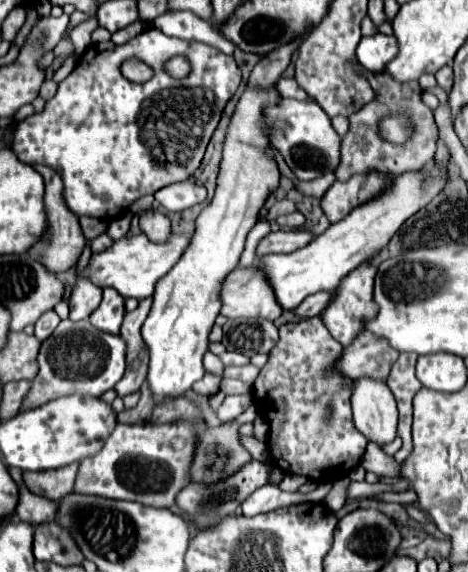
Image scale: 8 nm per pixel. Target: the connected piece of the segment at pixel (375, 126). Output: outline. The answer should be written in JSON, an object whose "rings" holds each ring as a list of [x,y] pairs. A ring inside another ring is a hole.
{"rings":[[[365,71],[365,77],[369,79],[377,97],[366,104],[361,111],[357,111],[349,117],[351,127],[349,127],[349,133],[343,137],[343,143],[341,143],[341,163],[335,171],[337,179],[347,181],[351,175],[367,173],[371,169],[377,169],[381,173],[395,173],[395,175],[401,175],[405,171],[423,169],[435,155],[437,125],[433,121],[433,111],[429,107],[425,107],[423,101],[421,101],[419,83],[397,85],[397,81],[393,81],[391,77],[383,77],[383,73],[369,73],[369,71]],[[395,113],[405,115],[411,121],[411,127],[413,127],[411,137],[401,145],[385,141],[379,133],[381,121],[389,115],[395,115]]]}

